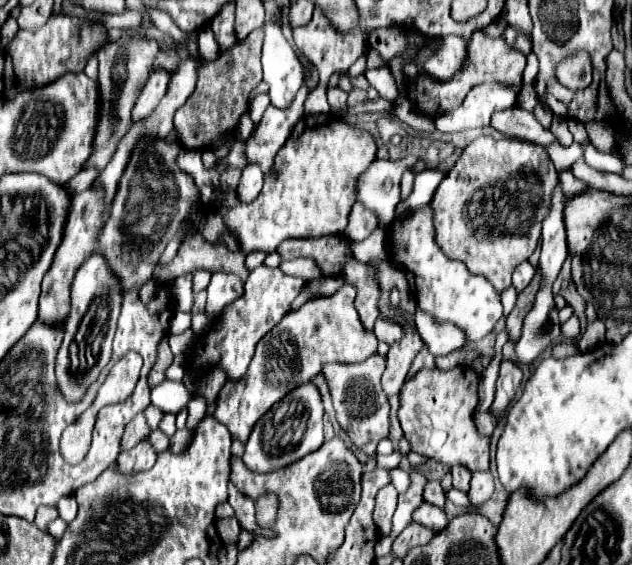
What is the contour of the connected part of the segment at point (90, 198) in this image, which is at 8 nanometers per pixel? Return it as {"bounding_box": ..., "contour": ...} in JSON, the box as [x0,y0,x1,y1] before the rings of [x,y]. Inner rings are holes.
{"bounding_box":[37,189,103,327],"contour":[[[87,189],[83,193],[77,193],[71,197],[67,221],[63,227],[63,239],[61,245],[55,251],[53,263],[49,271],[43,277],[41,283],[41,297],[39,297],[39,315],[37,321],[51,325],[51,327],[61,327],[69,315],[71,309],[71,299],[69,299],[69,289],[71,281],[75,277],[75,271],[81,267],[81,263],[95,251],[95,243],[99,237],[99,231],[103,227],[103,217],[101,217],[101,193],[97,189]]]}

